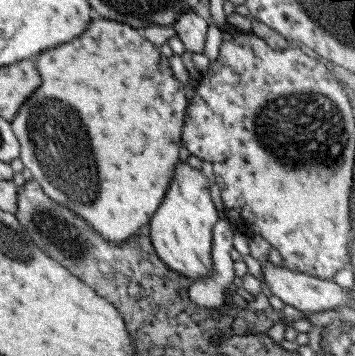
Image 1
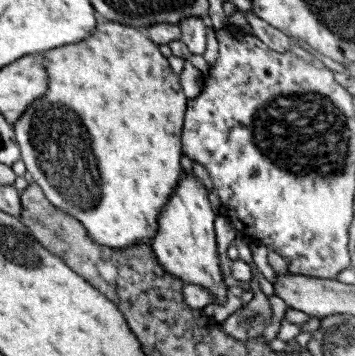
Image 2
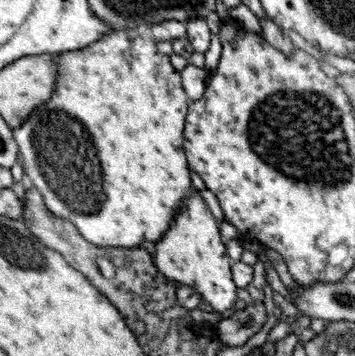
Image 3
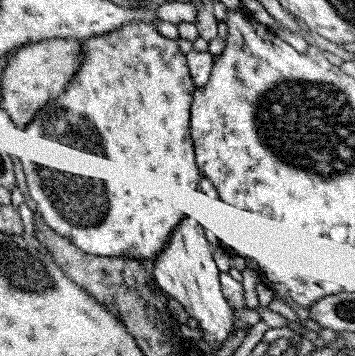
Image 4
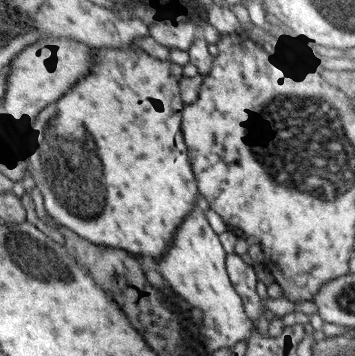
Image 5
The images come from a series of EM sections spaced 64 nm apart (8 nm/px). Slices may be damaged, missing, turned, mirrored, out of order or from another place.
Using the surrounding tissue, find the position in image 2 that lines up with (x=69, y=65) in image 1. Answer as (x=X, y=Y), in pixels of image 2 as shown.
(x=69, y=65)

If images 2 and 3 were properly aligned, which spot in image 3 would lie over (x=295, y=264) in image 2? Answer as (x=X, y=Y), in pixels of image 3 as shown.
(x=299, y=265)

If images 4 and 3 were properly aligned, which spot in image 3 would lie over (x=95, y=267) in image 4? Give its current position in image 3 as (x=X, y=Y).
(x=95, y=257)

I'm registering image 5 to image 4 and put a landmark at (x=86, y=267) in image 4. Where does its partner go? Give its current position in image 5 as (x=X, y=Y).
(x=89, y=256)

